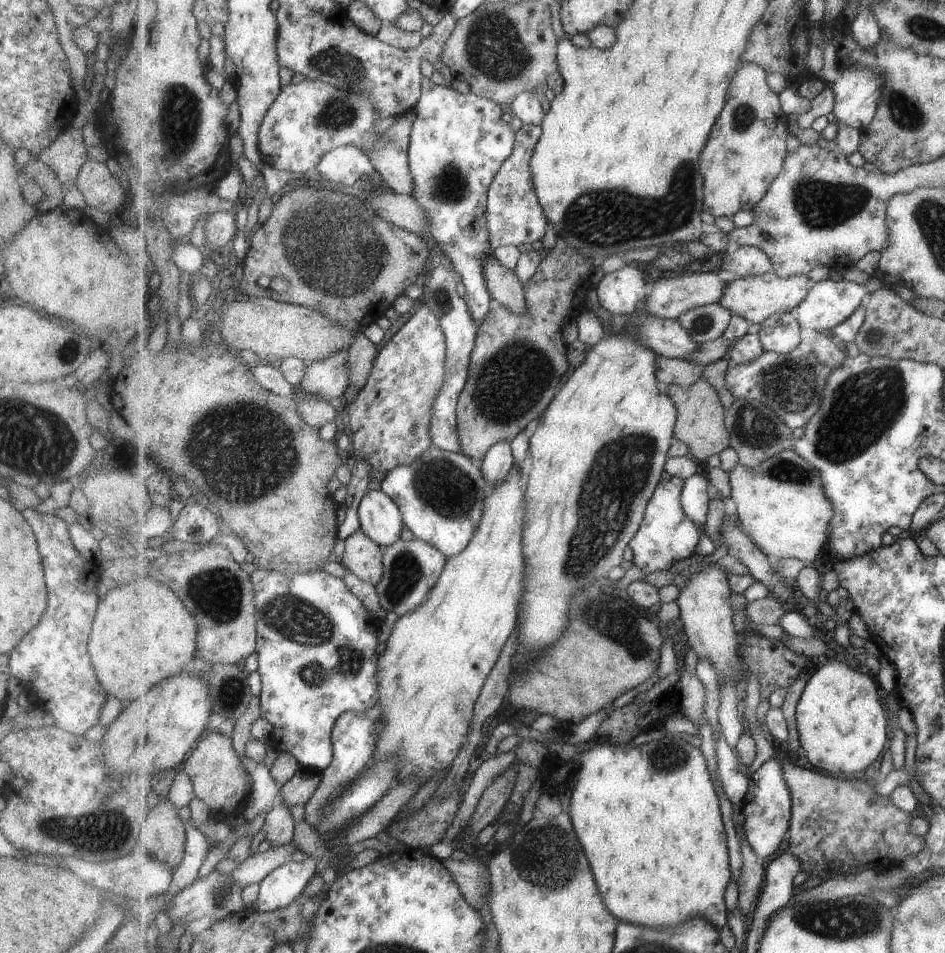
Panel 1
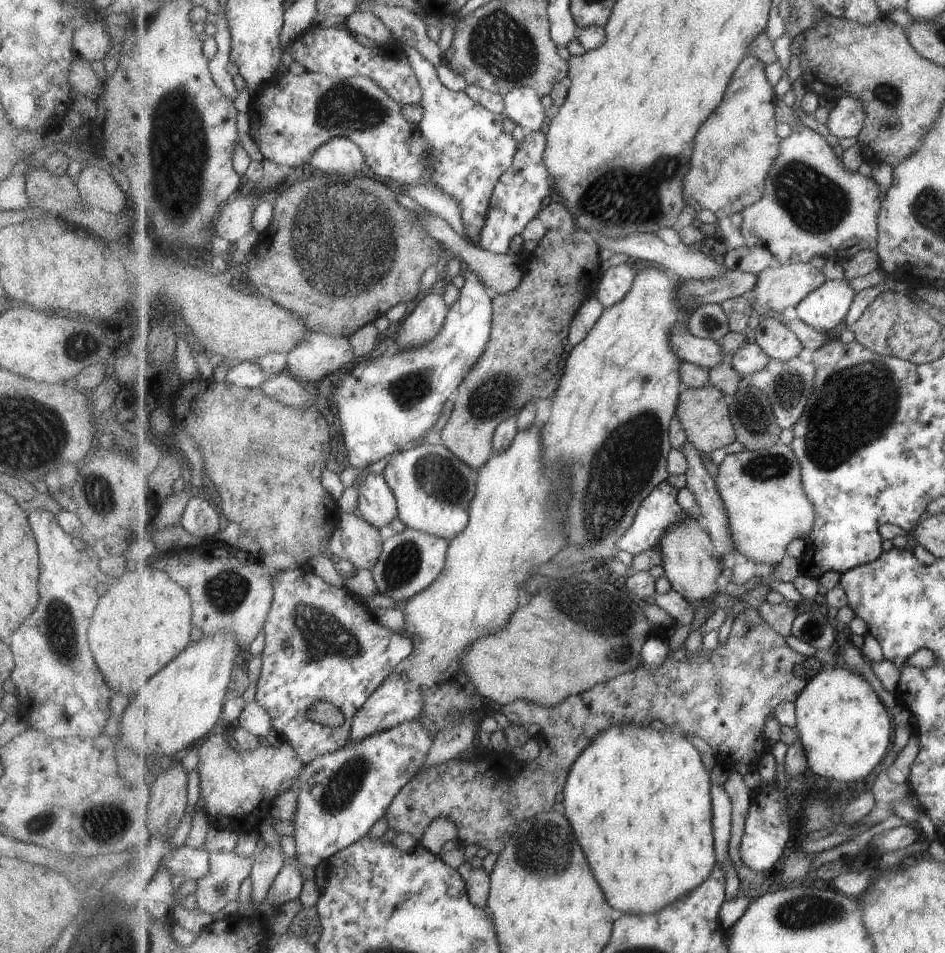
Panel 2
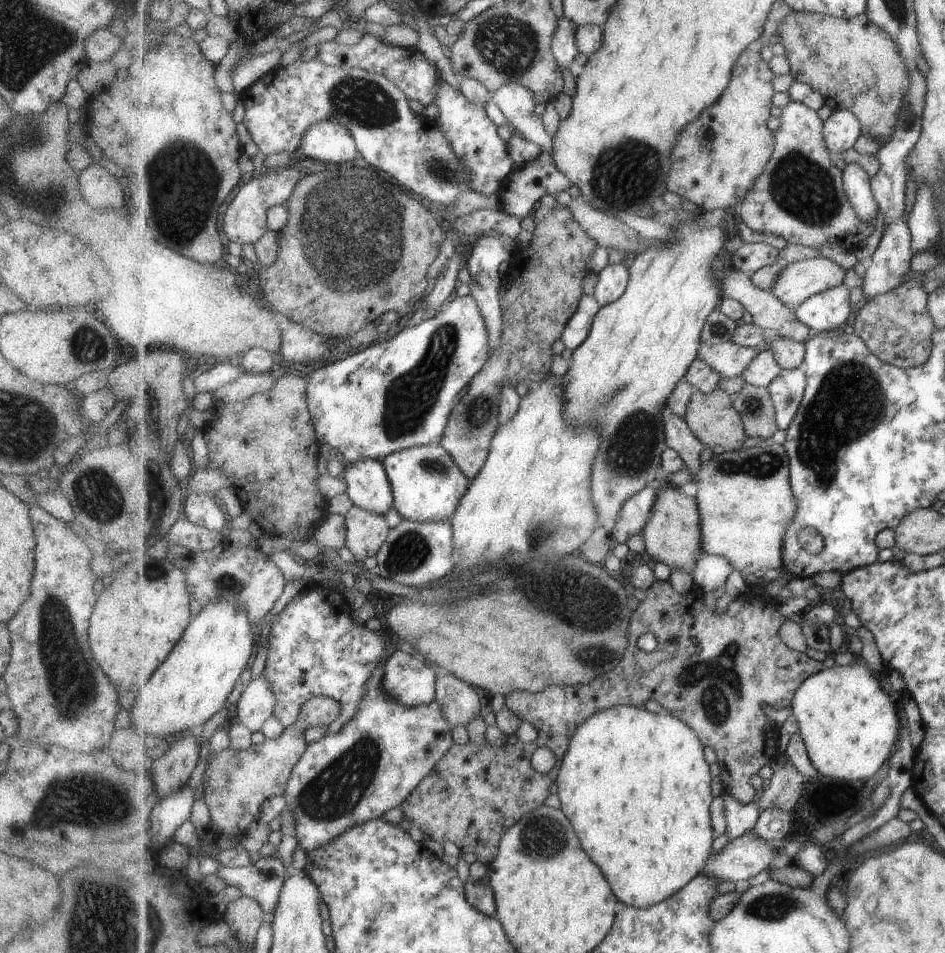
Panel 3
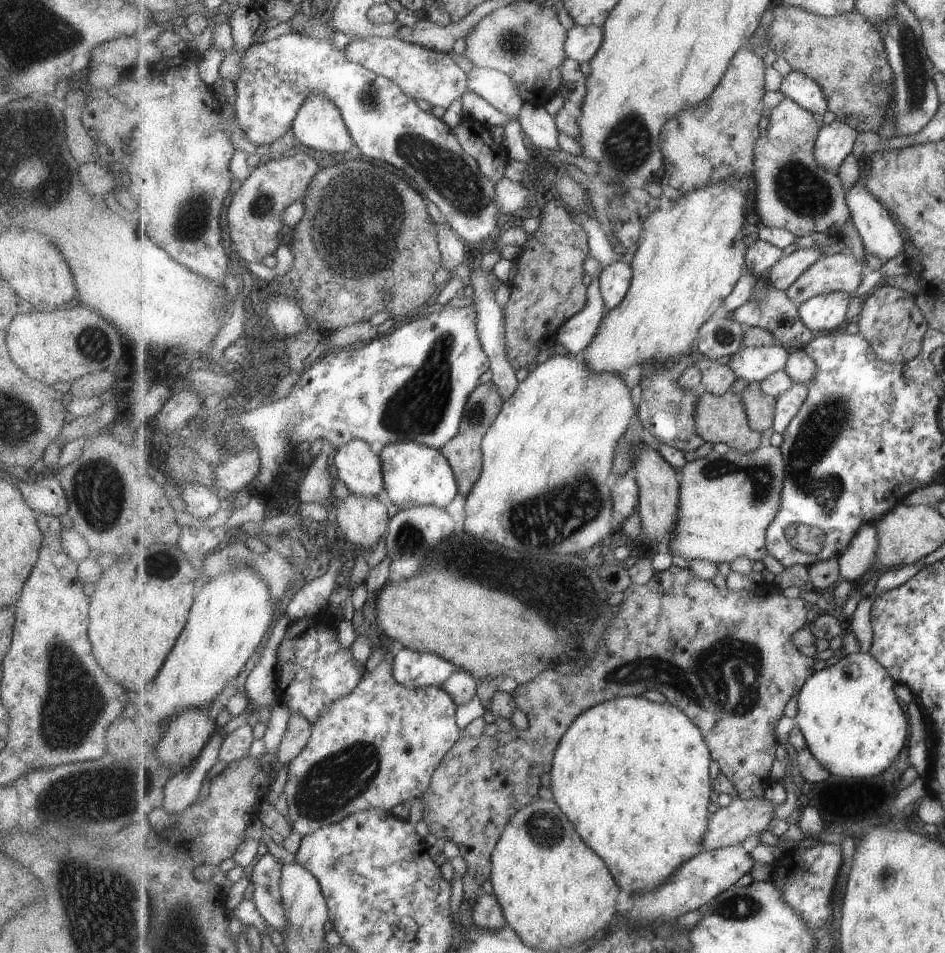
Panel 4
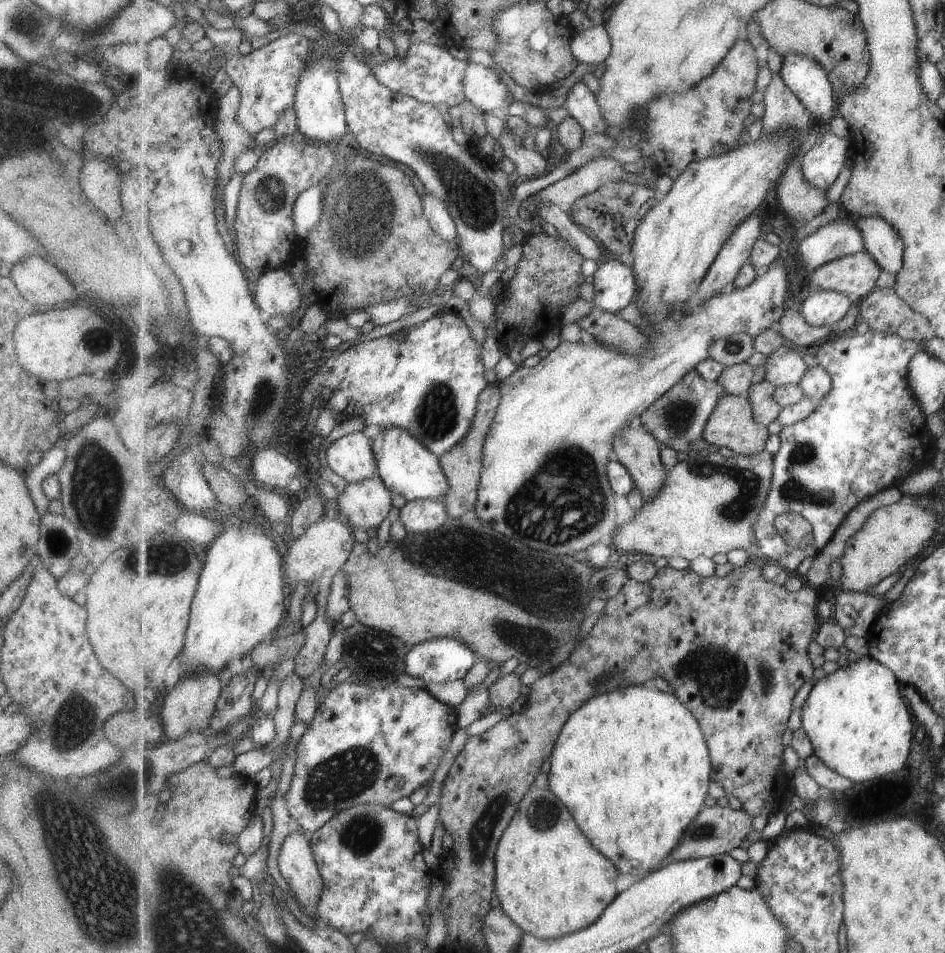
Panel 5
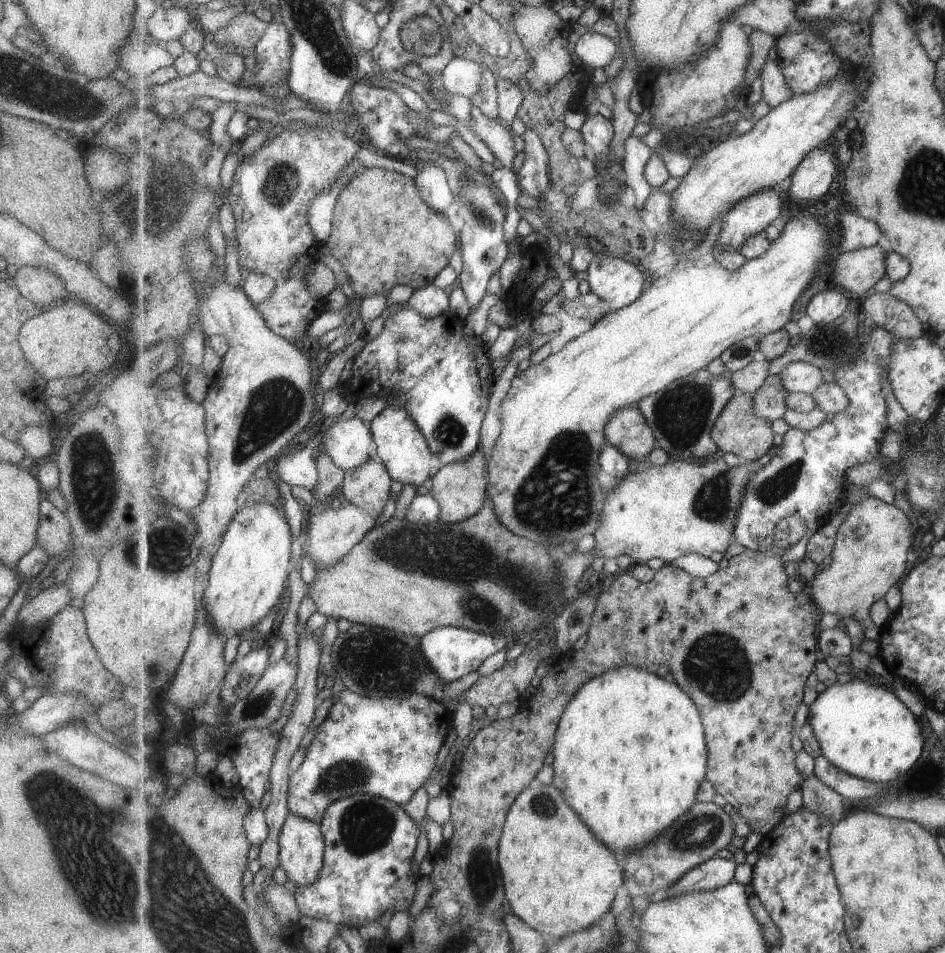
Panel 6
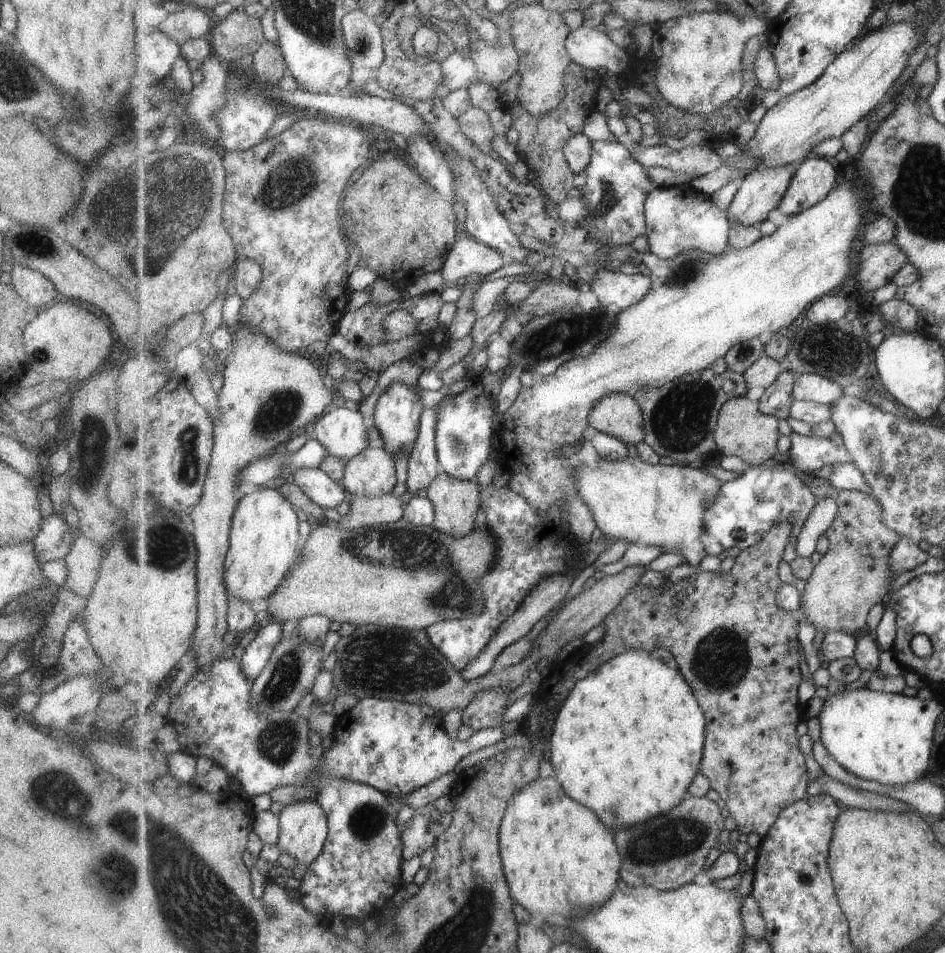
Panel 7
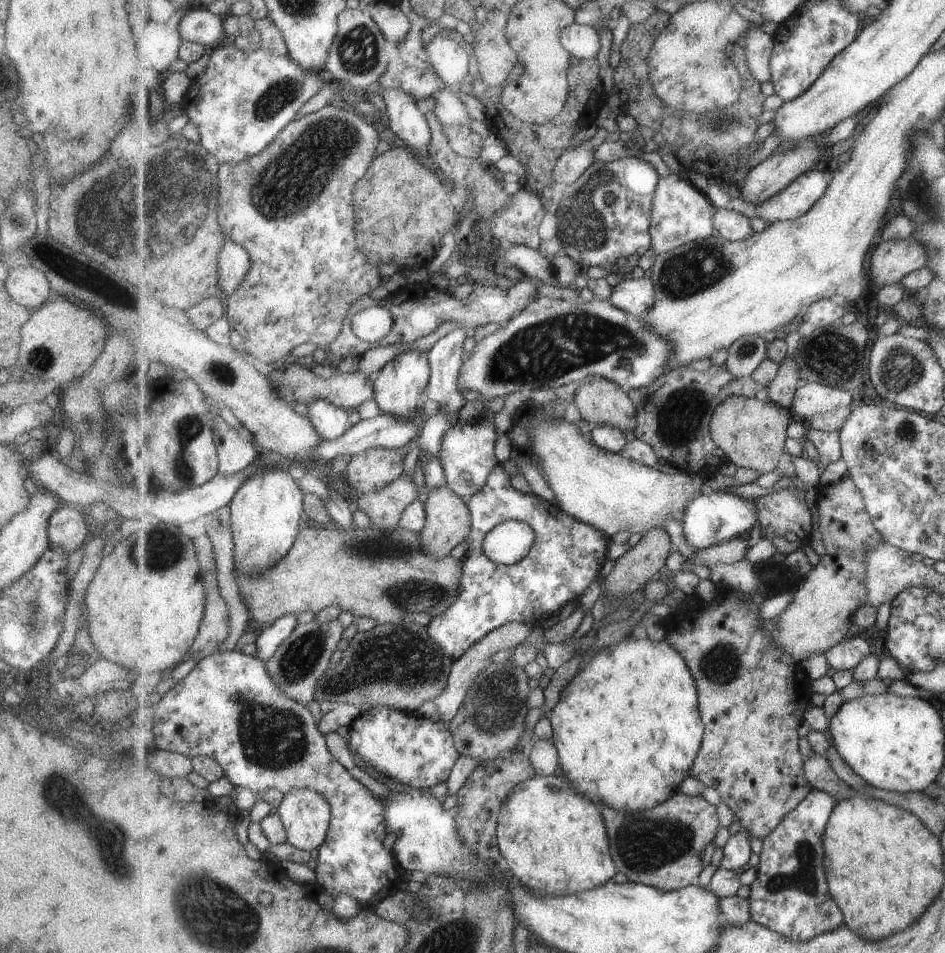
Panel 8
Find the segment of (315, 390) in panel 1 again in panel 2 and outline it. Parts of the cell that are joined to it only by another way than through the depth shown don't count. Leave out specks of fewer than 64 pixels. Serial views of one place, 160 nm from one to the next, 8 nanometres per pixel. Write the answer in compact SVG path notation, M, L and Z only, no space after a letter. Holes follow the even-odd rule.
M311 334L288 356L287 372L313 384L355 360L350 337Z

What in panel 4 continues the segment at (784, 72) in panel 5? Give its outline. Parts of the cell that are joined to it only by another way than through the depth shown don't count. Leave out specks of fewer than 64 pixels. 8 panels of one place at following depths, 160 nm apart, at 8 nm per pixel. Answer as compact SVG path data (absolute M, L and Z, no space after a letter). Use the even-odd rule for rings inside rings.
M791 71L791 74L784 77L781 91L813 114L822 116L829 111L828 100L821 85L805 73Z

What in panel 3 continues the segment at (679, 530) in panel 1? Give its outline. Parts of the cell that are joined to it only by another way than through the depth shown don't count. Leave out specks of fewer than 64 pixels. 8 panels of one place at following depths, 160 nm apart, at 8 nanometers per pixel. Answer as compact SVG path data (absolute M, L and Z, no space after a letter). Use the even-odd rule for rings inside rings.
M649 485L625 501L621 512L618 514L616 524L611 530L616 544L625 544L635 534L643 537L644 528L651 518L657 495L658 489L651 488Z

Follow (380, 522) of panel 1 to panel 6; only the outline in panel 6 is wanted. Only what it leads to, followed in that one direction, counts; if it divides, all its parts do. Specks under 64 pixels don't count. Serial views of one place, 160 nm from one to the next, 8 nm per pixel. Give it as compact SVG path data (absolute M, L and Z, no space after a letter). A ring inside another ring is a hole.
M358 417L351 419L337 418L326 422L322 432L321 442L325 446L325 452L339 468L346 470L346 472L363 466L371 458L371 448L375 445L371 423L367 423Z

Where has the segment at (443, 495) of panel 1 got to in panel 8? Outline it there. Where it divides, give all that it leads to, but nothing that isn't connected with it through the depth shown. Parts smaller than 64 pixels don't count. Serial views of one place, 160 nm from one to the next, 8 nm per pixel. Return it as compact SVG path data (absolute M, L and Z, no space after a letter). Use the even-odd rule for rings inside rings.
M408 351L394 358L386 364L374 382L374 400L383 413L402 419L411 419L423 406L426 397L432 366L429 353L421 351Z

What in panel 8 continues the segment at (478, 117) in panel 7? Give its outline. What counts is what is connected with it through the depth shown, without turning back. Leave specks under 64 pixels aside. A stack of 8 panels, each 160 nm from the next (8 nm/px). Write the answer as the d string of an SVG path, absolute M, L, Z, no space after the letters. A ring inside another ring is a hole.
M445 85L433 98L436 101L433 109L439 122L443 125L469 125L473 120L469 116L469 108L461 102L456 88Z

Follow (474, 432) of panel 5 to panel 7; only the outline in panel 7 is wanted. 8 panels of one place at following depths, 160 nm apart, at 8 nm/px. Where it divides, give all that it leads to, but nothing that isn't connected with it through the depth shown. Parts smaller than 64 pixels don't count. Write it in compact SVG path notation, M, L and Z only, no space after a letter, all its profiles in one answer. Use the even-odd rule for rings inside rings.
M442 472L428 486L426 496L433 501L436 508L433 528L457 538L468 535L476 528L475 522L477 522L479 506L482 503L482 488L477 480L461 480Z

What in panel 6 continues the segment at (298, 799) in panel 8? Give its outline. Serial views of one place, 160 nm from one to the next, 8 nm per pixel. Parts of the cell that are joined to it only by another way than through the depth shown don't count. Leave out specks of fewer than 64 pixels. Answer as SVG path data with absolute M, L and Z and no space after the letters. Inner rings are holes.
M290 813L282 828L280 847L280 866L287 874L287 880L292 881L296 887L313 884L320 877L324 866L326 840L319 823Z

